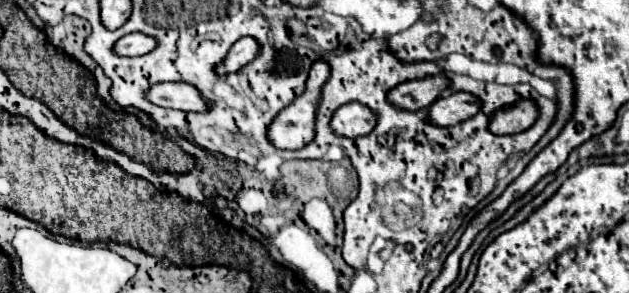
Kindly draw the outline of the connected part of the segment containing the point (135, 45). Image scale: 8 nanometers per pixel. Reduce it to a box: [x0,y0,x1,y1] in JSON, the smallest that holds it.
[115,33,157,57]

